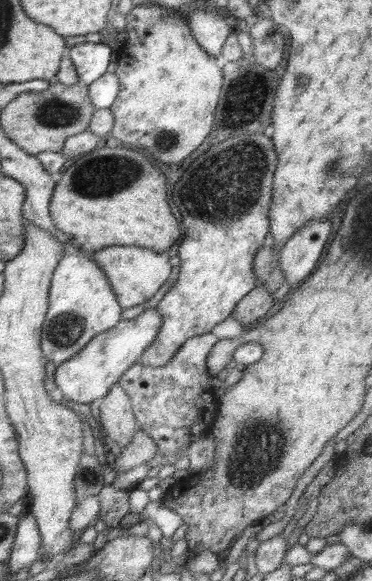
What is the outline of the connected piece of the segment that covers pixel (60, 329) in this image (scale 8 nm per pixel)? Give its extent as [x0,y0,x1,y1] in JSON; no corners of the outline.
[40,247,121,366]

